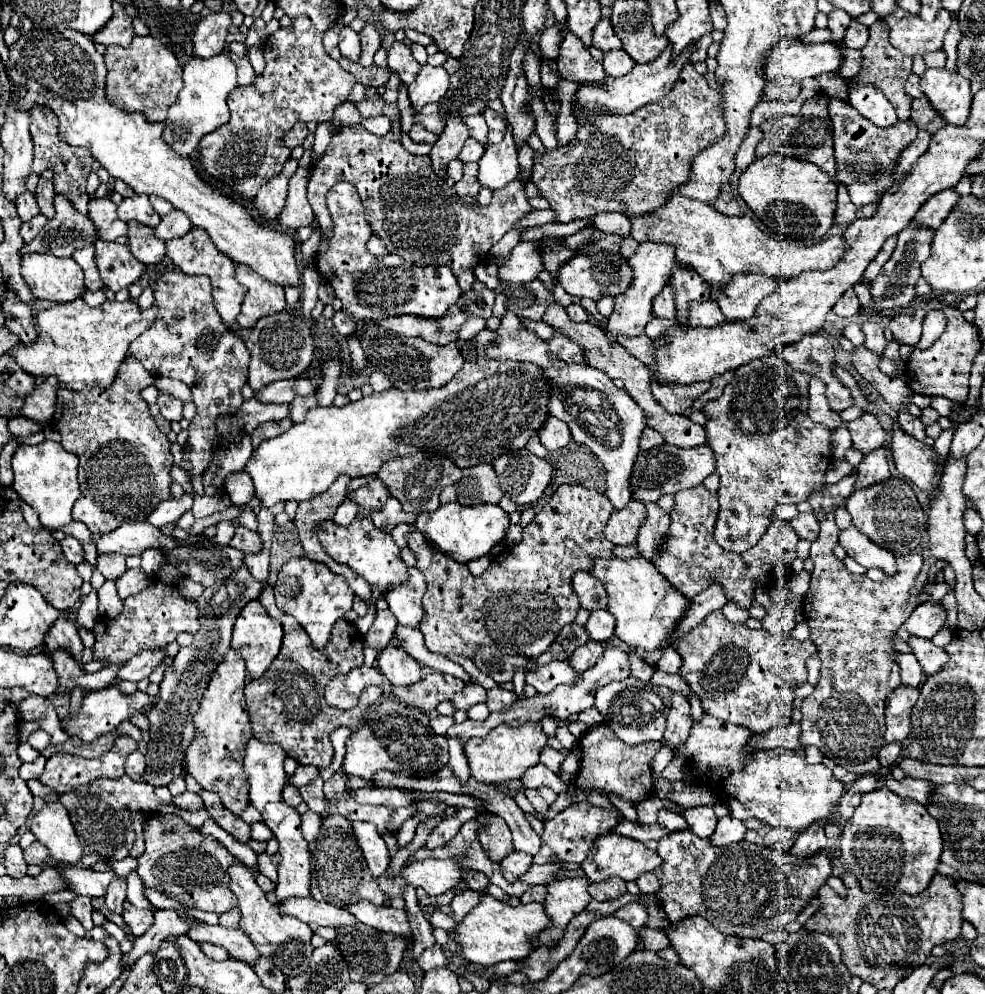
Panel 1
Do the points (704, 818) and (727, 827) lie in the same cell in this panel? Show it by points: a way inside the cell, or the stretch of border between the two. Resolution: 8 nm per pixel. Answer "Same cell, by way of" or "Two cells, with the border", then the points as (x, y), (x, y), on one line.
Two cells, with the border (709, 839), (709, 837), (712, 836), (712, 834), (714, 833), (714, 830), (716, 830), (719, 819)

